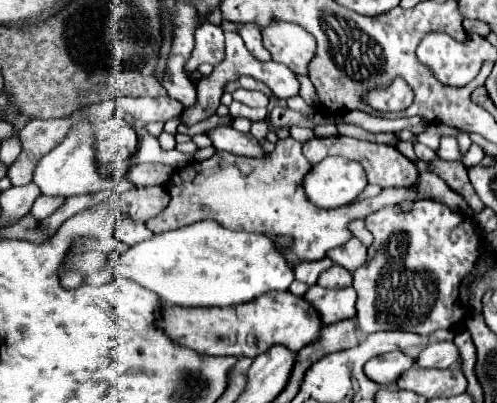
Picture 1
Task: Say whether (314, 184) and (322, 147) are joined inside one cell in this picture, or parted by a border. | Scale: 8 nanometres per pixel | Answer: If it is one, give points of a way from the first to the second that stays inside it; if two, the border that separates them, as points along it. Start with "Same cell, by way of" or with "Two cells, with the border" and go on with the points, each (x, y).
Two cells, with the border (312, 165), (322, 162), (325, 158), (331, 156), (342, 156), (343, 158), (360, 162), (363, 165), (367, 173), (368, 183)

